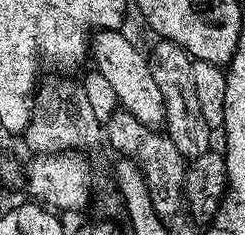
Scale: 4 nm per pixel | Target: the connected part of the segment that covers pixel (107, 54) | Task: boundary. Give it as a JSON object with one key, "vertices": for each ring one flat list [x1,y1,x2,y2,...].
{"vertices":[[105,30,96,32,89,43,89,53,91,61,94,61,94,70,101,76,105,77,105,81,112,86,113,91,117,93,119,104,132,113,138,121,149,128,160,128,165,122,165,101,161,94,161,89,154,80,152,69,148,56,137,49,136,45,124,34,122,30]]}

